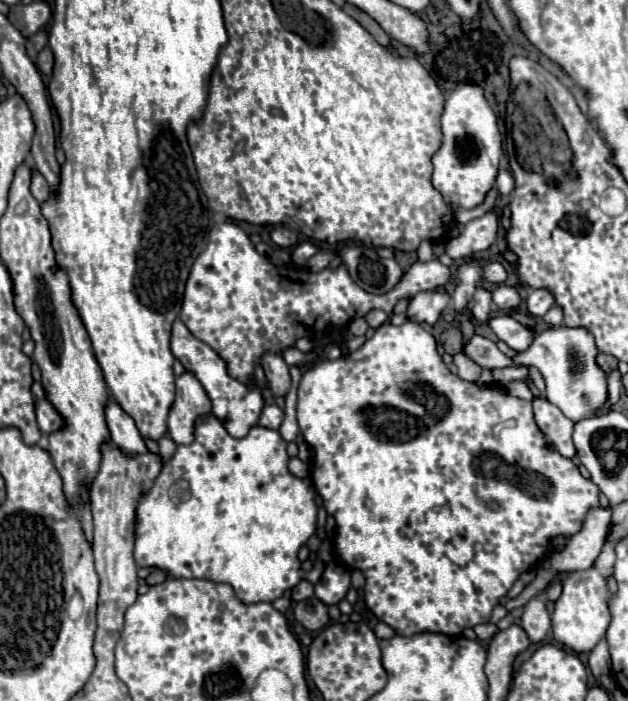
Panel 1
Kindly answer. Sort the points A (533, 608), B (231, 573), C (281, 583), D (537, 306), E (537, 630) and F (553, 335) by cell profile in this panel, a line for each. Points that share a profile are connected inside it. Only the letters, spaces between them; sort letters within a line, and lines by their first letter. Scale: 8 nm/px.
A E
B C
D
F

